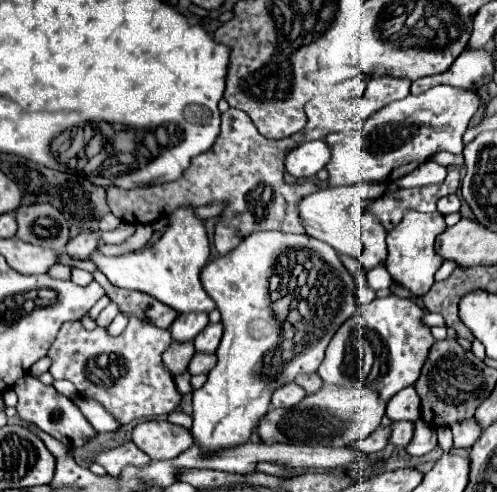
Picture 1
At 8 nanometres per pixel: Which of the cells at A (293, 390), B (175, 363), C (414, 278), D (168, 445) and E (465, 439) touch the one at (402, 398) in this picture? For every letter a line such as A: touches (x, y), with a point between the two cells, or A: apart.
A: apart
B: apart
C: apart
D: apart
E: apart

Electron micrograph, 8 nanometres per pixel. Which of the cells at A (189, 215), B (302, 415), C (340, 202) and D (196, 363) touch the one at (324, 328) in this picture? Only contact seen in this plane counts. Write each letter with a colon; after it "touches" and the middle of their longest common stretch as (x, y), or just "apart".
A: touches (205, 289)
B: touches (263, 416)
C: touches (322, 241)
D: touches (214, 365)

